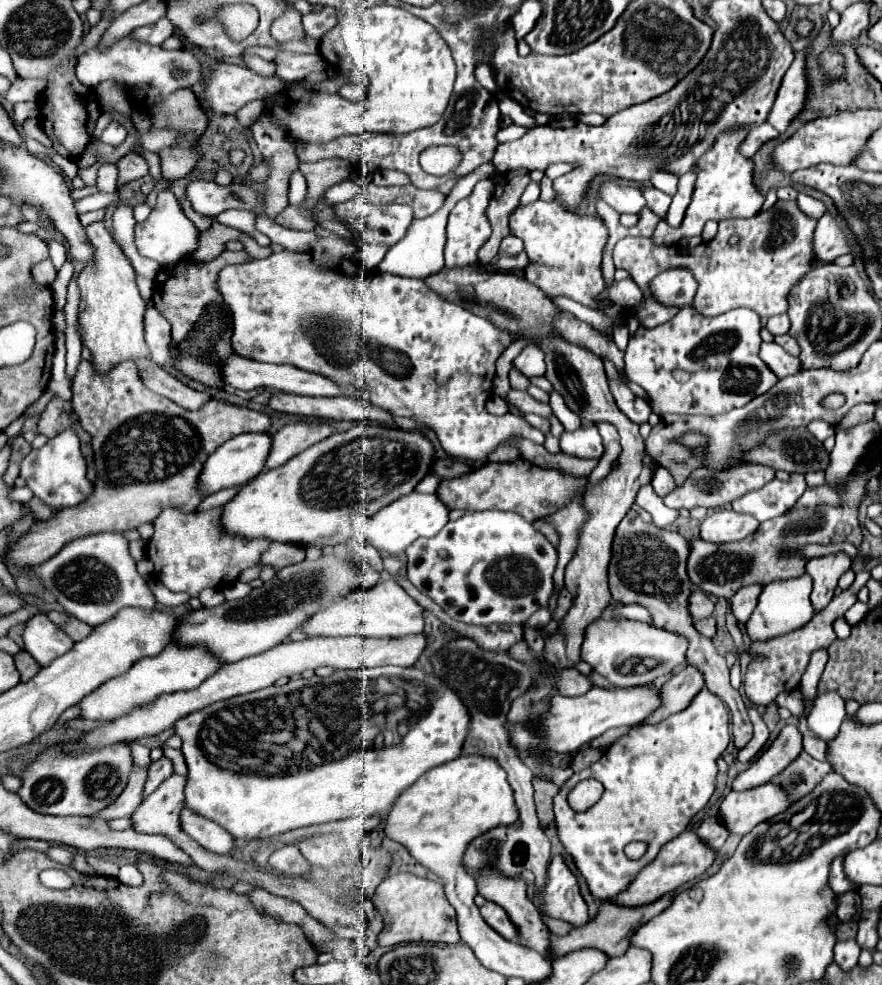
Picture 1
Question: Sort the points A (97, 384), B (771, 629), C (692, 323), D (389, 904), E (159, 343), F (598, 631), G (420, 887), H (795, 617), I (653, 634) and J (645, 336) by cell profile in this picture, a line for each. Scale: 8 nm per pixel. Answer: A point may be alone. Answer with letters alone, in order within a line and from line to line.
A
B H
C J
D G
E
F I

